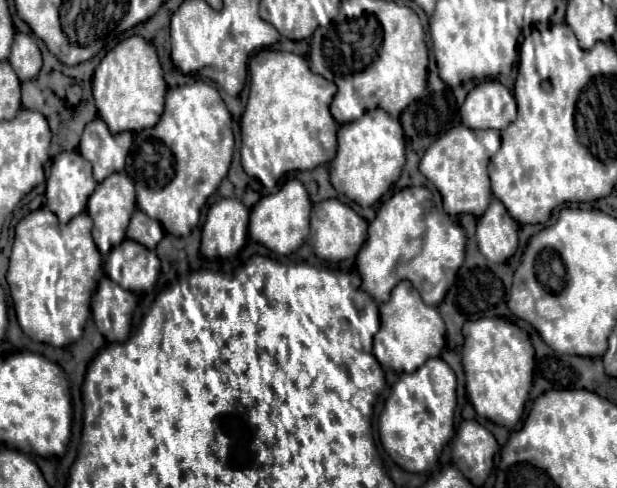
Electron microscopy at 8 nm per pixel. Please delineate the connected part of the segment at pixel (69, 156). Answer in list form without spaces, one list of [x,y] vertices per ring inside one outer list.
[[[61,152],[51,166],[47,178],[47,208],[67,224],[73,216],[85,210],[89,194],[93,194],[97,182],[91,174],[89,162],[77,152]]]

